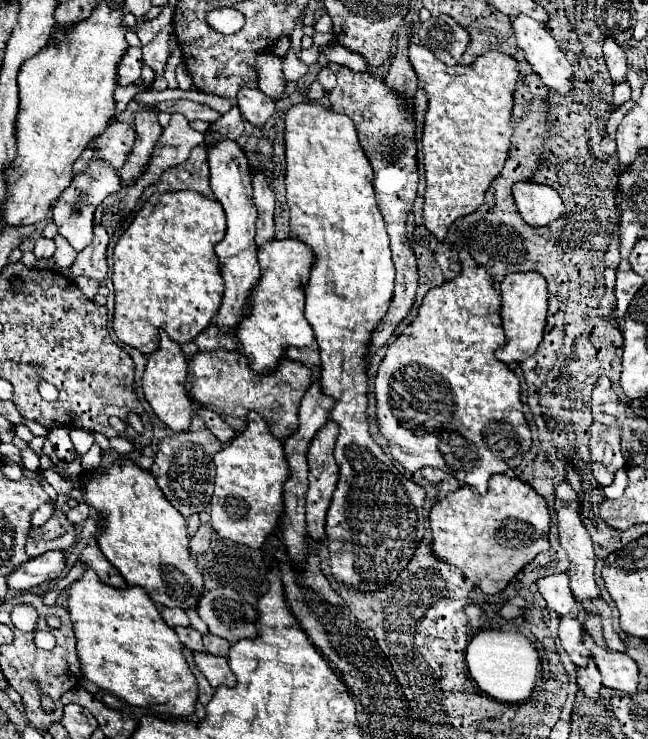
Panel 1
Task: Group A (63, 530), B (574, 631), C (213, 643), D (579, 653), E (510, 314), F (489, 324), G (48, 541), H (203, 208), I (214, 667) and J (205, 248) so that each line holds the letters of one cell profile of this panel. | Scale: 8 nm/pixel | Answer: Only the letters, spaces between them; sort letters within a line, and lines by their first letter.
A G
B D
C
E
F
H J
I

